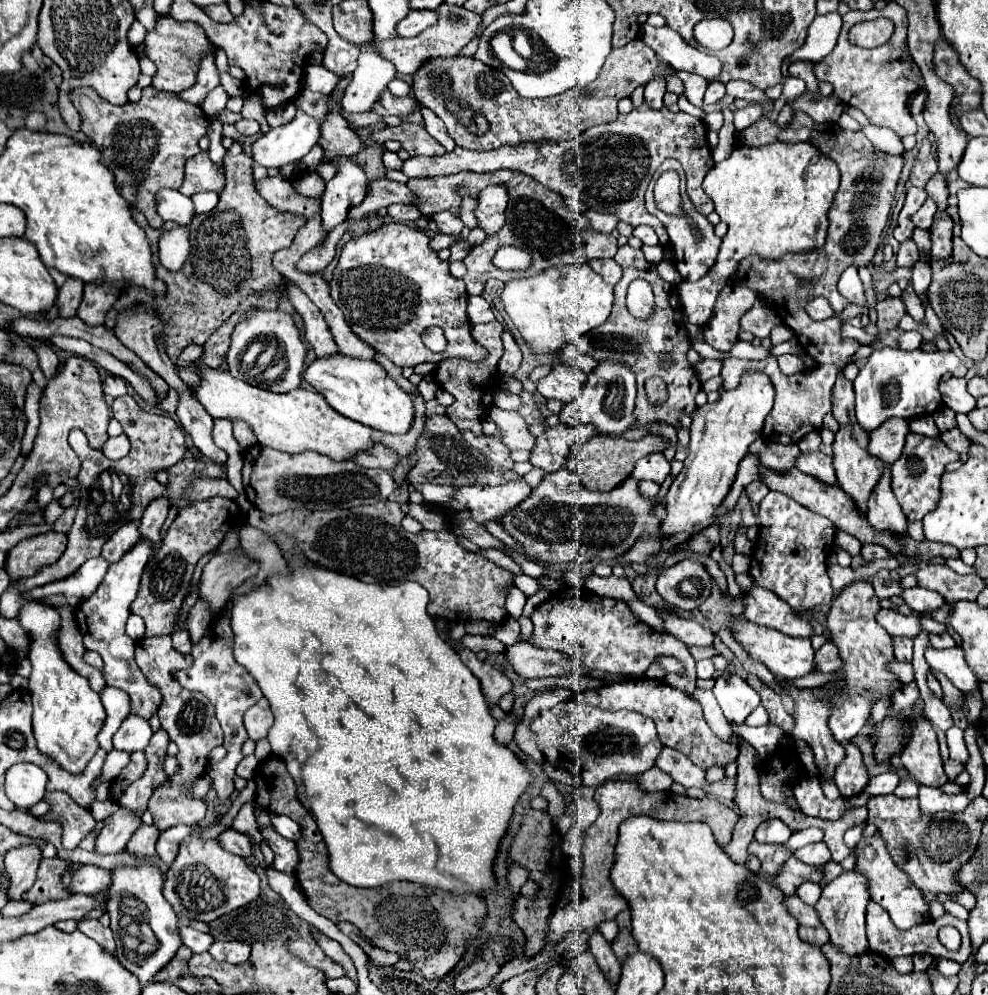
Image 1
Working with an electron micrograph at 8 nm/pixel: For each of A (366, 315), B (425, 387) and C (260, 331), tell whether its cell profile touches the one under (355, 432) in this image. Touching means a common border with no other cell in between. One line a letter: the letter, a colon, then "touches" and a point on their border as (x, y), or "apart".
A: apart
B: apart
C: touches (259, 386)

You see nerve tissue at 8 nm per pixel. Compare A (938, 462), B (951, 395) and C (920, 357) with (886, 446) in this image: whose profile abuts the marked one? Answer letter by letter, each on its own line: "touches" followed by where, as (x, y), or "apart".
A: touches (902, 448)
B: apart
C: touches (887, 420)

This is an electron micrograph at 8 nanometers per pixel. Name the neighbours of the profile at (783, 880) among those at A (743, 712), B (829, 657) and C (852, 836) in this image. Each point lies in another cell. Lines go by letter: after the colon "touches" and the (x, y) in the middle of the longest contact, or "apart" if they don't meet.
A: apart
B: apart
C: apart

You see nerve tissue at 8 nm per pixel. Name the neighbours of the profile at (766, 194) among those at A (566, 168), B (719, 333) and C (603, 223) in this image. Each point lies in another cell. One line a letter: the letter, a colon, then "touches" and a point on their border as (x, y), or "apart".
A: touches (703, 188)
B: touches (715, 303)
C: apart

